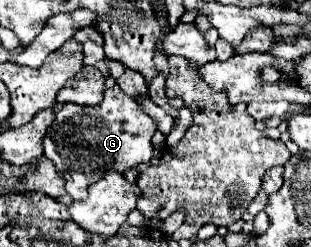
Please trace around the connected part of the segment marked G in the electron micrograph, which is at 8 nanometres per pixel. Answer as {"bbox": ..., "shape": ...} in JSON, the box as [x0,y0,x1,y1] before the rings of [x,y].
{"bbox":[43,86,157,200],"shape":[[[119,86],[105,90],[105,98],[97,106],[79,106],[63,104],[55,114],[55,122],[43,138],[45,156],[49,160],[97,160],[99,170],[94,173],[64,171],[61,173],[66,181],[65,189],[74,200],[88,197],[88,187],[101,179],[101,176],[117,164],[117,172],[127,172],[129,168],[149,162],[153,158],[151,136],[157,130],[157,124],[139,108],[139,104],[121,92]]]}

